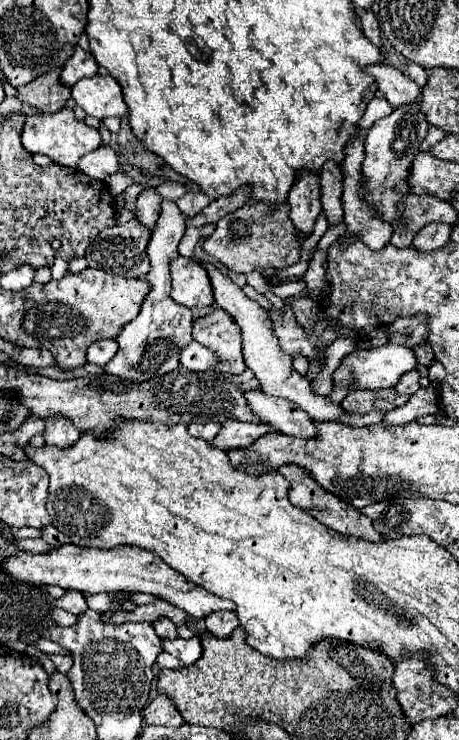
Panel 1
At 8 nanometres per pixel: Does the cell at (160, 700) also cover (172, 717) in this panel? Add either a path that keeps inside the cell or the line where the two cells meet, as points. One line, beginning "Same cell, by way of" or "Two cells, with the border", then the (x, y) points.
Same cell, by way of (166, 709)

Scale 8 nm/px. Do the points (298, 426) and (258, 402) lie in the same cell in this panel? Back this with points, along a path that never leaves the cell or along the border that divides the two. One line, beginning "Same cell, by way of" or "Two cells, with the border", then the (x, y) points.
Same cell, by way of (294, 427)

